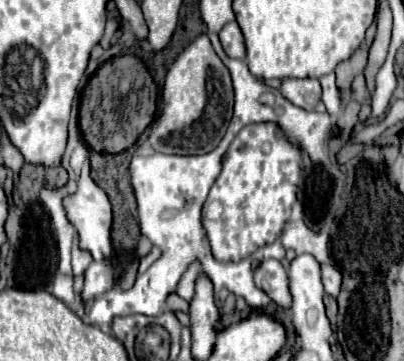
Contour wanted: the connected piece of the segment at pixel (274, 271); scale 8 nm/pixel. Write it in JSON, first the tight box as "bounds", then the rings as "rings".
{"bounds":[255,260,293,310],"rings":[[[263,260],[255,270],[255,284],[281,308],[289,310],[293,298],[289,296],[289,276],[281,262]]]}

